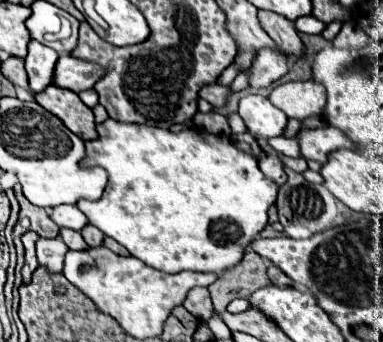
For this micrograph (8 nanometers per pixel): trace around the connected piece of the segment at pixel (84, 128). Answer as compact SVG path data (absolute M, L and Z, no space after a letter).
M50 86L44 90L44 94L36 94L36 102L58 116L68 130L72 130L76 136L80 136L84 142L96 140L96 124L92 110L78 98L76 92L64 90L58 86Z

